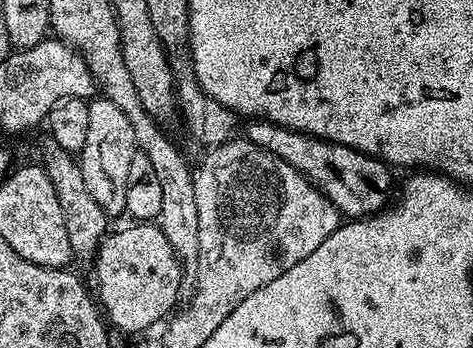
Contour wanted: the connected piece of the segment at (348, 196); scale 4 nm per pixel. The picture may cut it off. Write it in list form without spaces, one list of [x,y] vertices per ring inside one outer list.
[[[262,118],[248,124],[251,125],[245,132],[246,139],[269,150],[269,154],[277,154],[277,158],[289,162],[289,166],[293,166],[293,170],[300,172],[320,194],[329,198],[329,202],[333,202],[333,206],[344,217],[374,216],[388,207],[395,180],[391,177],[392,169],[377,157],[323,140],[320,136],[310,136],[308,132],[294,132],[280,124],[268,124]]]

